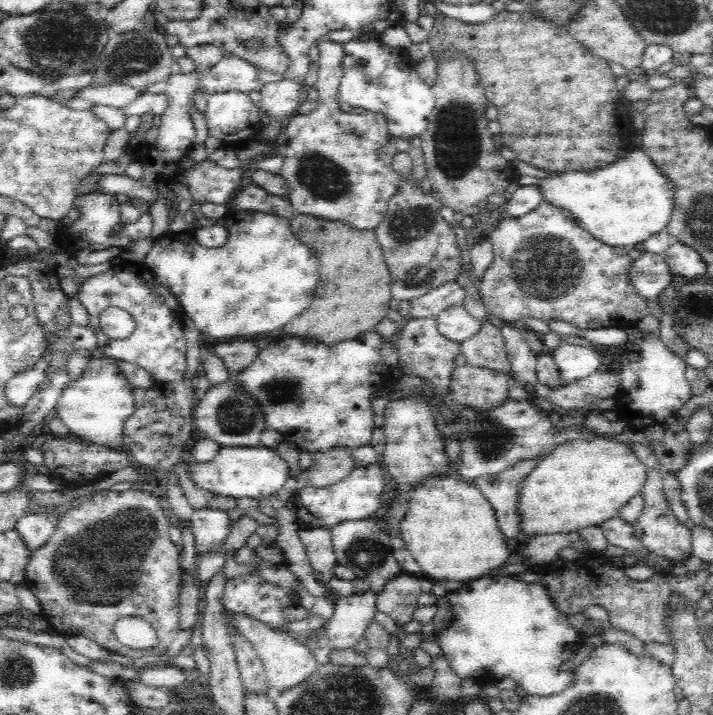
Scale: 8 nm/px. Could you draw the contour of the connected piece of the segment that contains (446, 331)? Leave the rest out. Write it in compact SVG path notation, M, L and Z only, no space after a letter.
M463 304L447 308L435 319L439 331L457 343L472 338L477 332L480 332L484 324L470 314Z

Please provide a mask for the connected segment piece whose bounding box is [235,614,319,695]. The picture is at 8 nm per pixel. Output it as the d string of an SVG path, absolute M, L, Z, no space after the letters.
M237 614L235 617L236 629L238 629L239 634L244 636L252 645L252 648L263 662L265 675L271 684L274 695L288 692L288 690L300 686L299 684L308 680L316 672L319 667L316 657L295 635L285 633L282 630L274 630L269 625L263 624L247 615Z

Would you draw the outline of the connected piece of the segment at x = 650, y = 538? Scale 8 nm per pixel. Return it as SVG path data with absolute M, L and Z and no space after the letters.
M650 469L647 472L647 481L641 492L645 499L643 511L631 525L633 526L635 538L640 541L640 544L645 549L648 549L650 554L653 553L656 556L665 556L666 558L679 560L679 558L686 557L691 552L692 533L672 512L662 486L662 478L658 470Z

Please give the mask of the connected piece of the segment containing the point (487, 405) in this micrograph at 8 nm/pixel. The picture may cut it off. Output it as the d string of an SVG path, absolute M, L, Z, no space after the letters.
M469 365L456 368L451 376L450 398L475 411L491 411L508 399L511 383L507 373Z

